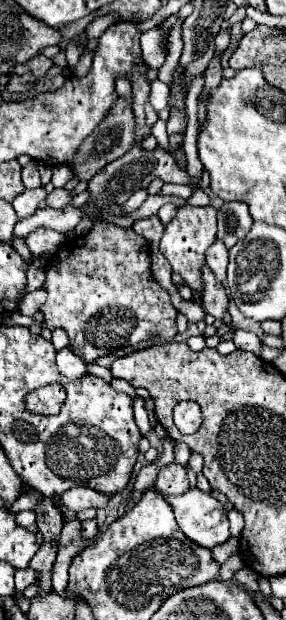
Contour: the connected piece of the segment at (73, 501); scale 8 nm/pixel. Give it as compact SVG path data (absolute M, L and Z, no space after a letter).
M76 487L76 489L68 489L68 491L60 493L58 503L60 503L60 507L66 507L70 511L80 511L80 509L88 509L88 507L106 507L108 497L104 497L102 493L92 493L92 489Z

